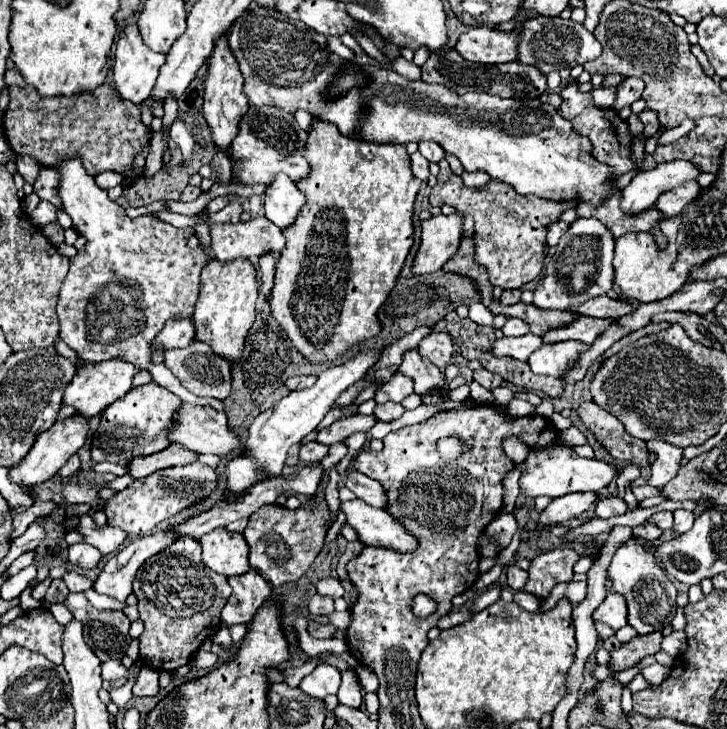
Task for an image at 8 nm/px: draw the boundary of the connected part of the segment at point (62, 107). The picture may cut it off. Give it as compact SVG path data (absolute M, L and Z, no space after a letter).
M102 84L94 92L86 94L74 94L74 98L42 98L32 86L10 86L10 104L4 114L4 138L8 140L12 152L16 156L30 156L40 166L58 168L62 162L70 158L80 158L86 172L90 176L96 176L106 170L120 172L128 182L136 182L144 174L144 162L150 150L150 132L152 128L146 126L140 118L140 108L132 102L126 102L120 98L120 94L108 86Z

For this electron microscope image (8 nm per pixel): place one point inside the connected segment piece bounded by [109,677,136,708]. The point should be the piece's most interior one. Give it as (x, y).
(120, 696)

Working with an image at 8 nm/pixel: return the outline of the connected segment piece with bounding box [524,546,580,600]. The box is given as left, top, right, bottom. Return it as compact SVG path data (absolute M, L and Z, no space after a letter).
M566 546L538 554L530 562L530 568L528 568L530 576L524 590L534 594L540 600L546 598L556 584L572 580L572 574L574 574L572 566L578 562L578 558L580 554Z

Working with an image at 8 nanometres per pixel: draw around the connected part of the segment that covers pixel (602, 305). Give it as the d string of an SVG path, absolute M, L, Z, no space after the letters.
M606 294L604 296L598 296L598 298L592 298L590 302L584 302L584 306L572 306L570 310L574 314L578 314L580 318L582 316L592 316L592 318L618 318L626 312L632 312L636 308L636 304L632 302L618 302L618 300L612 300L608 298Z

